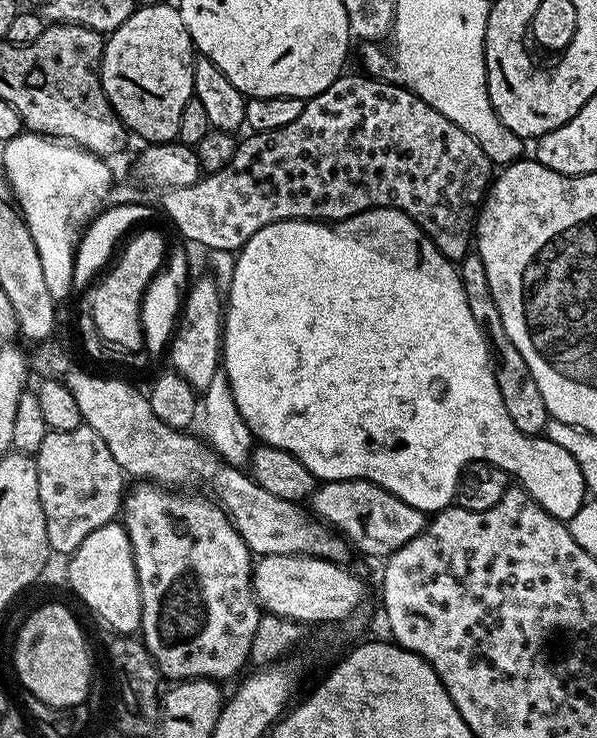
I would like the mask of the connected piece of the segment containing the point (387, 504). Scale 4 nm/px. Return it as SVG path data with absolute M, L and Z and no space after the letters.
M330 480L321 483L310 497L316 519L340 533L353 549L364 556L387 558L417 536L426 523L425 513L410 502L402 502L382 486L369 480Z

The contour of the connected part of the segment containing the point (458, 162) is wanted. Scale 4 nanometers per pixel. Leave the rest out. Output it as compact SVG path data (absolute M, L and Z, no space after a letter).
M371 74L348 75L340 75L325 92L311 97L305 103L302 114L298 114L298 118L294 118L294 122L290 122L290 126L282 126L282 130L252 132L245 140L241 139L237 143L234 158L230 158L230 162L226 162L226 166L222 170L201 175L200 180L194 182L194 186L169 188L163 193L164 212L172 219L173 226L189 240L184 239L189 245L201 244L202 247L213 248L216 252L232 254L243 248L247 240L254 238L254 234L258 234L258 230L262 230L262 226L270 226L274 222L283 220L335 222L357 216L360 212L368 212L372 208L396 208L399 212L405 212L429 236L434 242L434 246L448 260L459 262L469 255L475 218L491 185L494 165L489 162L489 158L479 149L478 142L471 138L470 134L466 134L464 130L454 126L454 122L450 122L450 118L438 114L438 110L434 110L434 106L430 106L420 99L412 89L395 83L391 79L377 78Z

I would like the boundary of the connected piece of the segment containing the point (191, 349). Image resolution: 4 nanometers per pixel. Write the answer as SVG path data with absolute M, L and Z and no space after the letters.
M204 276L196 280L187 289L182 300L178 323L170 341L171 367L194 390L202 390L214 382L214 374L222 368L222 333L224 330L224 310L222 288L210 277Z

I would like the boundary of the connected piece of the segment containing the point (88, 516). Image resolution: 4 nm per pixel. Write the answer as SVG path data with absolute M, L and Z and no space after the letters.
M81 426L61 432L48 431L42 446L38 446L34 459L38 470L38 498L42 502L42 514L46 518L46 538L53 553L76 552L84 539L98 530L98 526L111 524L121 515L126 495L126 473L120 469L118 462L114 462L110 446L98 438L93 428Z

